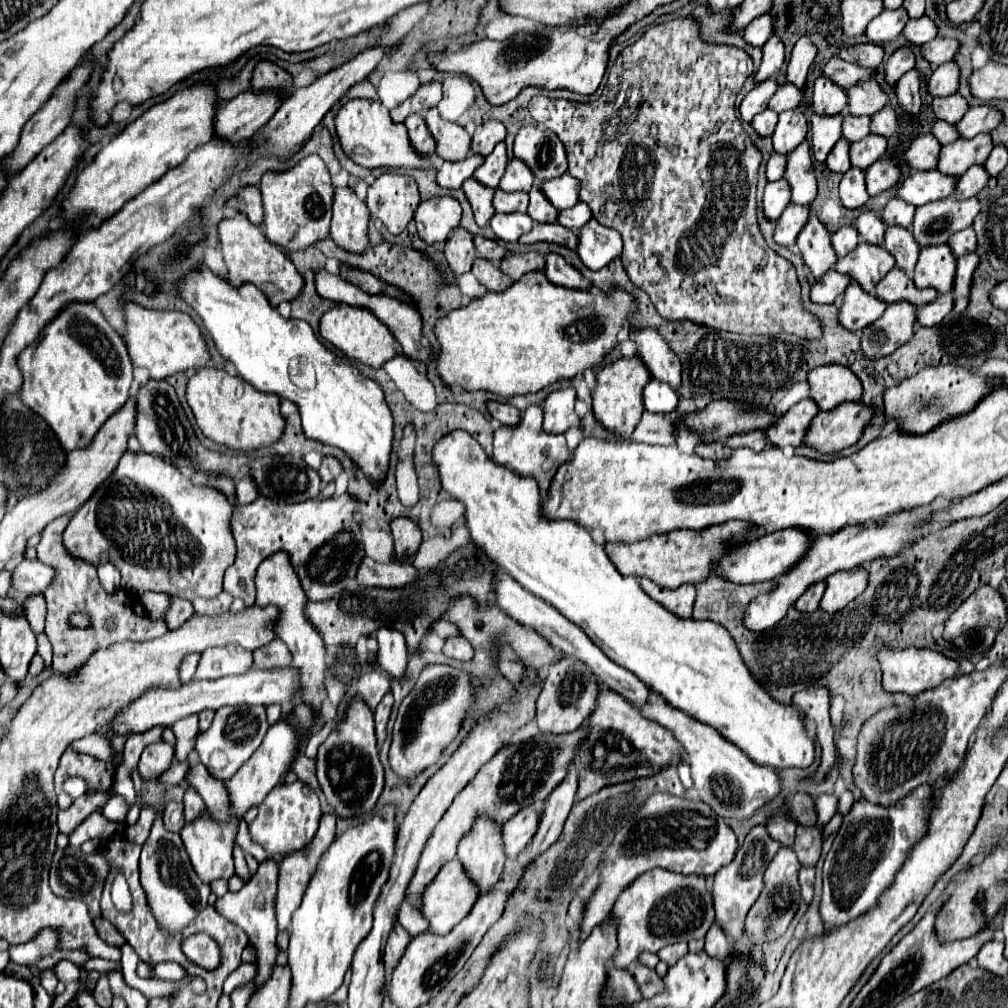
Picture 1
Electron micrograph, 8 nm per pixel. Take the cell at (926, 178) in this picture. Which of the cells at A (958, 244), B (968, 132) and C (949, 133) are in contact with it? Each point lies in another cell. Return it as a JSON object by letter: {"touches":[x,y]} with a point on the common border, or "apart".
{"A":"apart","B":"apart","C":"apart"}

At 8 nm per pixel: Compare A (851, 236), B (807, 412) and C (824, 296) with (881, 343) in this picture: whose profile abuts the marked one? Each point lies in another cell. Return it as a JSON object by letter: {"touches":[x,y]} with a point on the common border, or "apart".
{"A":"apart","B":"apart","C":"apart"}

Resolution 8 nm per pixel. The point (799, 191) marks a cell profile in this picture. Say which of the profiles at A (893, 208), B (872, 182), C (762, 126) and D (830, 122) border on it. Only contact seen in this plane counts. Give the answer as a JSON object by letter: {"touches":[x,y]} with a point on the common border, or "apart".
{"A":"apart","B":"apart","C":"apart","D":{"touches":[810,149]}}

